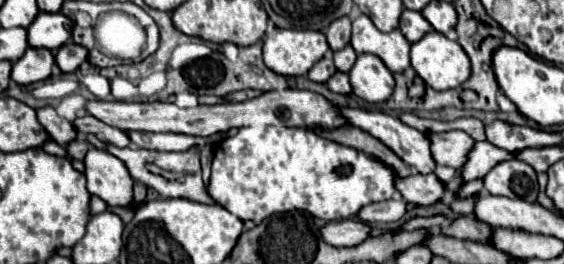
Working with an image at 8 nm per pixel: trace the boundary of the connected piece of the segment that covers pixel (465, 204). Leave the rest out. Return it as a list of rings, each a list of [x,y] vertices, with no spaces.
[[[470,196],[466,200],[450,200],[450,208],[456,212],[456,214],[472,214],[474,212],[474,204],[476,204],[476,196]]]

